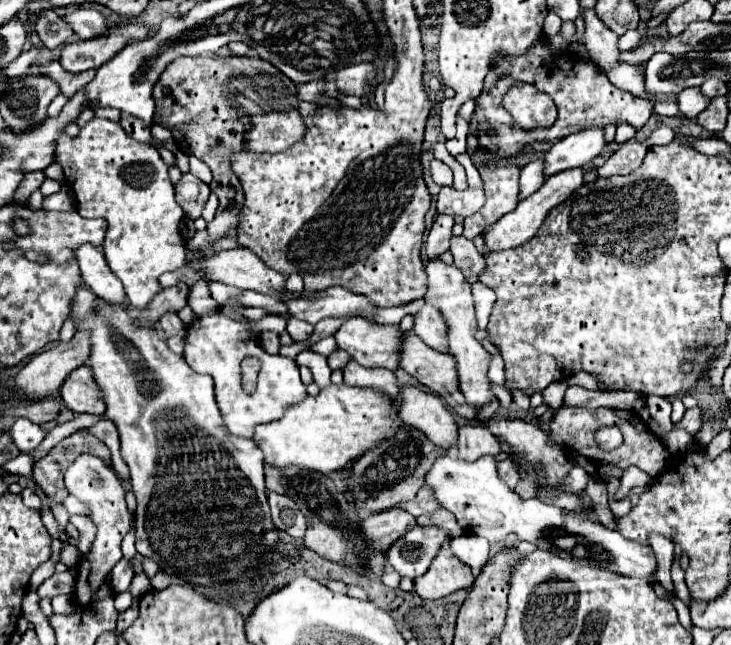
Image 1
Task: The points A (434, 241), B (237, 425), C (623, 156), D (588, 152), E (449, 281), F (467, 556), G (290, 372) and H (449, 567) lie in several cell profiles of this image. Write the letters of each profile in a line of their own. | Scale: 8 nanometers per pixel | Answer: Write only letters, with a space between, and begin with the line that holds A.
A
B G
C
D
E
F
H

